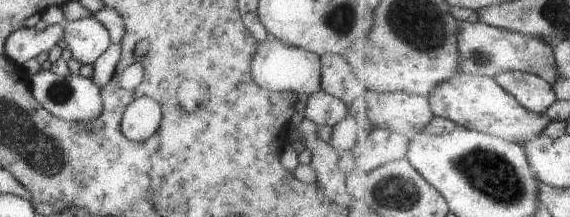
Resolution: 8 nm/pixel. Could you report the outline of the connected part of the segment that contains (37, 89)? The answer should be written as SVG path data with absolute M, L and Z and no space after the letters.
M39 70L27 78L33 99L53 117L66 122L87 122L93 120L102 112L100 87L92 79L81 77L79 74L66 76L55 75L51 70Z

